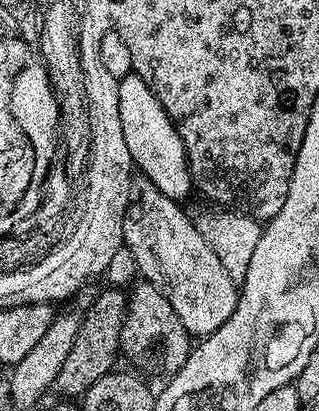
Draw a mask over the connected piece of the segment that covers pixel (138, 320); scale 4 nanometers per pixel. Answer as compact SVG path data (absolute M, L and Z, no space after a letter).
M138 281L129 288L126 300L126 319L122 323L121 354L130 359L144 359L150 351L158 349L158 359L166 373L178 371L188 361L192 336L181 324L180 318L155 285Z

